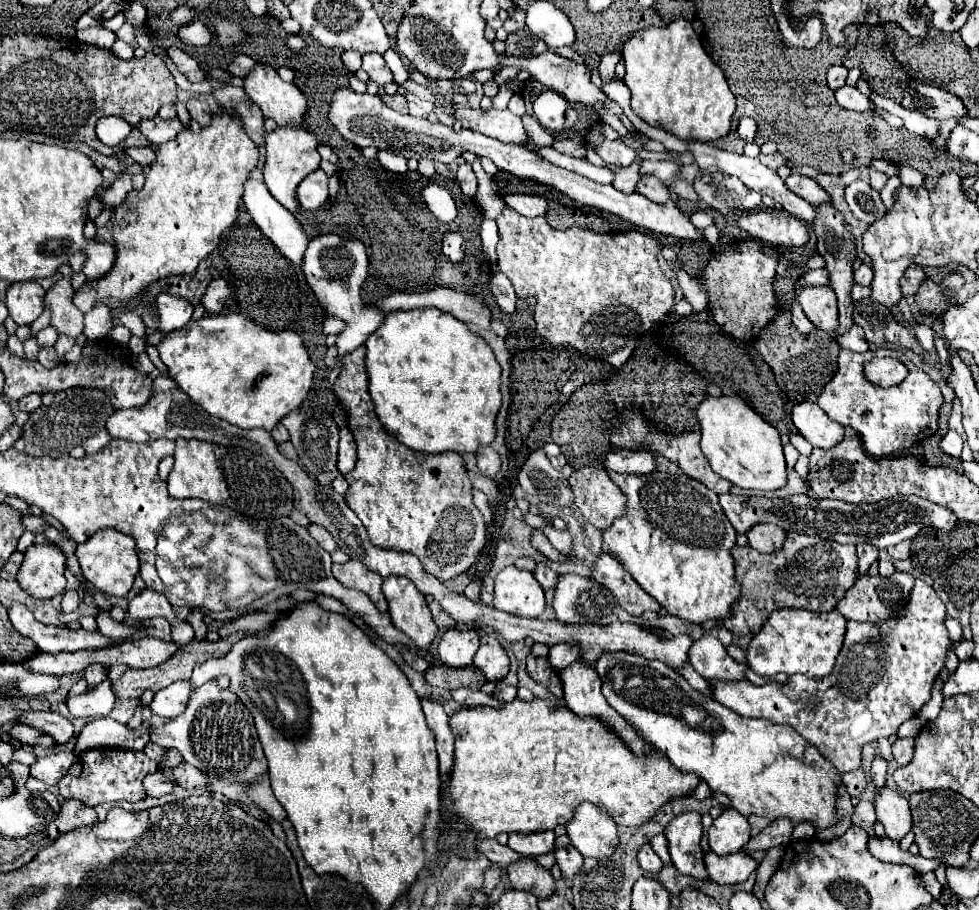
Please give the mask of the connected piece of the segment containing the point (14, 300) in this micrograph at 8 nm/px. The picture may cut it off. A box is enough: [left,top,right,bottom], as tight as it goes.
[6,282,46,324]

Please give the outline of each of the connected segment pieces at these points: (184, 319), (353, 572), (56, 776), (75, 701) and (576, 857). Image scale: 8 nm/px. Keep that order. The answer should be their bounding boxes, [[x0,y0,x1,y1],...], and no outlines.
[[142,292,192,334],[332,560,388,612],[30,752,76,786],[64,682,116,718],[554,846,584,878]]

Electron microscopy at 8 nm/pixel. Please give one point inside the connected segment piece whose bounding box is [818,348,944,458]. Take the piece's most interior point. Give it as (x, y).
(887, 421)

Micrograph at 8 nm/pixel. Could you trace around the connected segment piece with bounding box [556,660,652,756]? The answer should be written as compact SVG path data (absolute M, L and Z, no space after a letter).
M576 660L576 662L572 662L572 666L568 666L568 668L564 668L564 670L556 670L556 672L558 672L558 676L560 676L560 680L562 680L562 686L564 686L566 706L568 706L574 714L578 714L578 716L594 716L594 718L606 722L612 730L616 730L616 734L618 734L618 736L632 748L632 752L636 752L636 754L646 756L646 754L652 752L650 744L644 742L644 740L632 730L632 726L630 726L612 706L608 706L606 698L604 698L602 692L600 692L602 680L600 680L598 672L594 670L594 666L588 666L588 664L584 664L584 662Z

